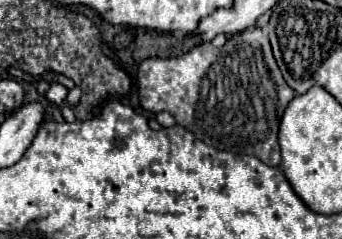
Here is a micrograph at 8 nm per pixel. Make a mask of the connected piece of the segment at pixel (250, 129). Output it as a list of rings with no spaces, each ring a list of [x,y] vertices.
[[[257,27],[257,31],[255,29],[251,31],[251,41],[245,39],[243,33],[231,35],[223,47],[217,47],[217,59],[215,59],[213,43],[201,43],[179,57],[145,59],[139,65],[137,83],[139,83],[139,101],[145,111],[151,111],[151,113],[169,111],[181,127],[189,129],[203,143],[207,143],[215,149],[221,149],[221,151],[253,155],[271,167],[279,167],[279,163],[281,163],[281,153],[279,153],[279,143],[277,143],[279,119],[281,119],[289,99],[295,97],[295,93],[285,83],[285,79],[273,59],[267,33],[261,31],[259,27]]]

